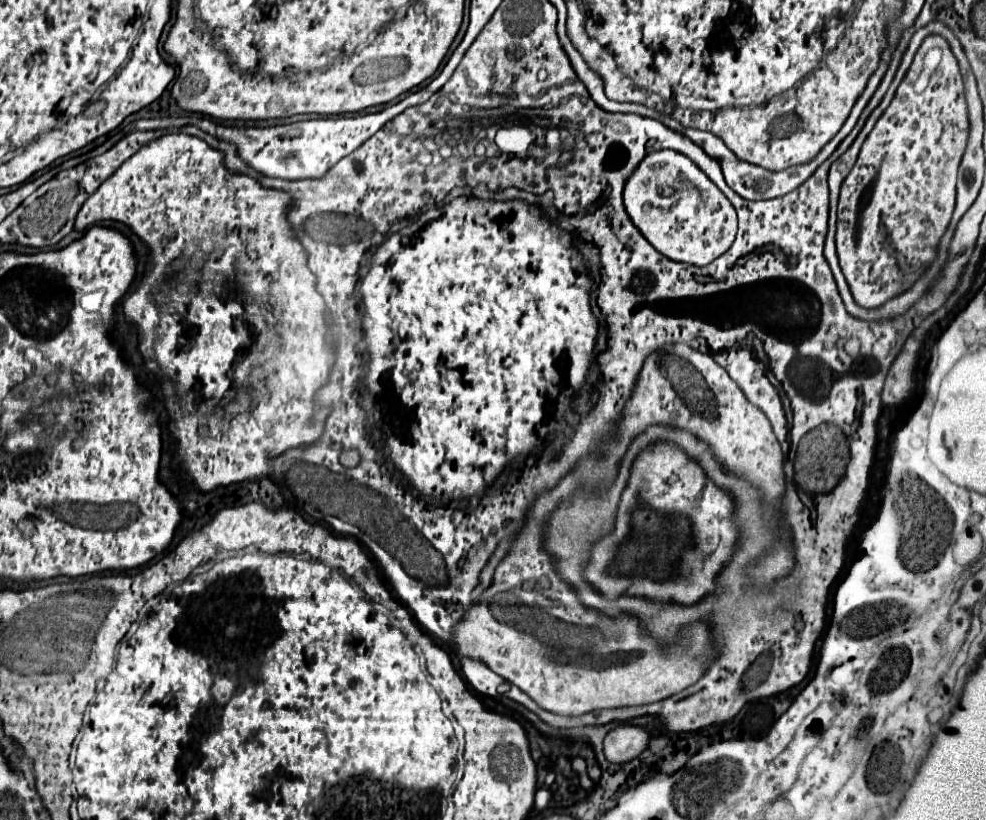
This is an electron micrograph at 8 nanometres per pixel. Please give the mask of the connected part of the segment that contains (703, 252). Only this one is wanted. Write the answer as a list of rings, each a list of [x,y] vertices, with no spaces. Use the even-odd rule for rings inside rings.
[[[657,150],[649,154],[625,184],[625,208],[641,234],[667,258],[693,266],[707,266],[725,254],[737,234],[737,214],[707,174],[695,162],[675,150]],[[665,177],[669,177],[670,195],[665,195]]]

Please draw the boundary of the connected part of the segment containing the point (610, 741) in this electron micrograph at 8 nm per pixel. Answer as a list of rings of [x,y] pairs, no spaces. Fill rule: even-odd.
[[[621,724],[605,736],[605,742],[603,742],[605,758],[613,764],[631,762],[649,748],[651,738],[653,734],[651,734],[651,728],[647,726]]]

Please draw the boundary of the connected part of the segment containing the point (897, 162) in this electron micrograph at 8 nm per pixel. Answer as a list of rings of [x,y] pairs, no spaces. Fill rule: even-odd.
[[[927,36],[917,50],[915,60],[907,76],[903,78],[891,106],[877,120],[875,128],[871,130],[859,152],[857,164],[841,186],[835,242],[839,266],[849,282],[851,294],[857,304],[865,308],[881,306],[885,300],[897,296],[907,286],[911,286],[919,278],[921,270],[925,270],[935,258],[937,242],[943,236],[955,208],[955,178],[967,146],[967,132],[967,104],[963,98],[963,80],[957,60],[951,54],[949,44],[943,36]],[[931,48],[941,48],[943,58],[933,72],[929,86],[921,94],[915,94],[913,84],[923,68],[923,56]]]

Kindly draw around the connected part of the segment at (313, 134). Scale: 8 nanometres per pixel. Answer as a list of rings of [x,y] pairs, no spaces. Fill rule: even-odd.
[[[447,62],[441,73],[426,87],[417,90],[415,94],[403,98],[401,102],[387,106],[381,112],[375,114],[365,114],[365,116],[331,116],[320,117],[307,122],[295,122],[295,124],[283,124],[273,127],[229,127],[213,124],[203,118],[164,117],[155,119],[140,119],[133,126],[135,130],[157,130],[168,127],[178,128],[195,124],[201,130],[217,136],[219,140],[227,140],[237,148],[239,158],[257,170],[263,176],[269,178],[281,178],[281,180],[305,180],[305,178],[323,178],[323,174],[329,172],[341,158],[351,154],[355,148],[359,148],[365,140],[369,140],[379,128],[383,128],[391,118],[401,114],[405,108],[421,104],[431,98],[452,76],[460,62]],[[161,124],[161,128],[159,128]],[[325,140],[325,142],[323,142]]]

